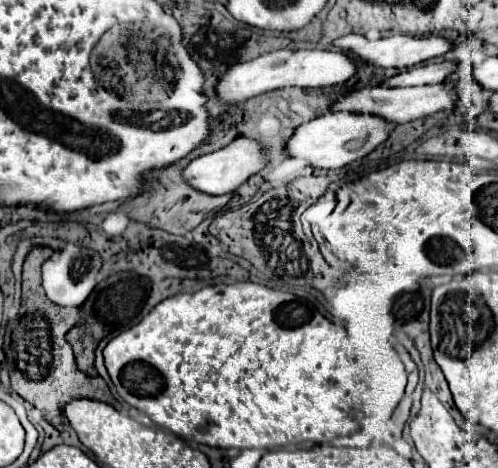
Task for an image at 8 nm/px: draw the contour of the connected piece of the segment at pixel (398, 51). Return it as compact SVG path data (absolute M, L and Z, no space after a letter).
M349 34L349 36L341 36L339 40L333 42L333 46L345 50L345 52L353 52L355 56L359 56L363 62L373 64L373 66L381 66L381 68L413 68L429 58L437 58L441 54L445 54L447 50L451 50L451 44L445 38L439 36L427 36L427 38L413 38L407 34L399 34L399 36L389 36L389 38L379 38L375 42L367 40L365 36L359 34Z

